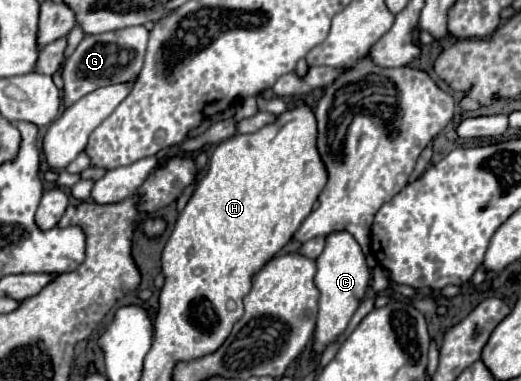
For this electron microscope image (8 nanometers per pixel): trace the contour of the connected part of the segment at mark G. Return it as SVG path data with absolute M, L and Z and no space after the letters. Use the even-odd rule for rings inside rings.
M130 26L96 36L84 36L84 40L78 44L74 54L66 60L66 66L62 70L64 104L72 106L76 100L80 100L82 96L90 94L96 88L134 80L142 70L146 44L148 44L148 30L144 26Z

